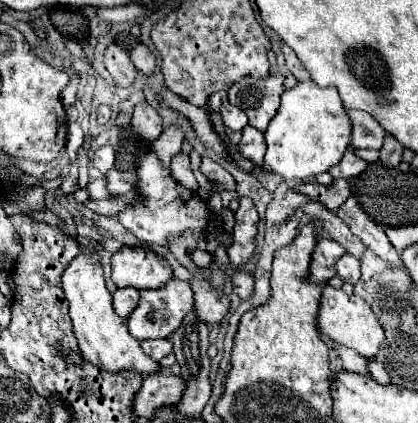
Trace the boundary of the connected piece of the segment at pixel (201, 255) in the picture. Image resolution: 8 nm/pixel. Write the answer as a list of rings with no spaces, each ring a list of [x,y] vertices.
[[[195,249],[195,251],[189,251],[189,257],[191,257],[191,261],[193,261],[197,267],[209,267],[209,265],[213,263],[213,255],[207,253],[207,251]]]

